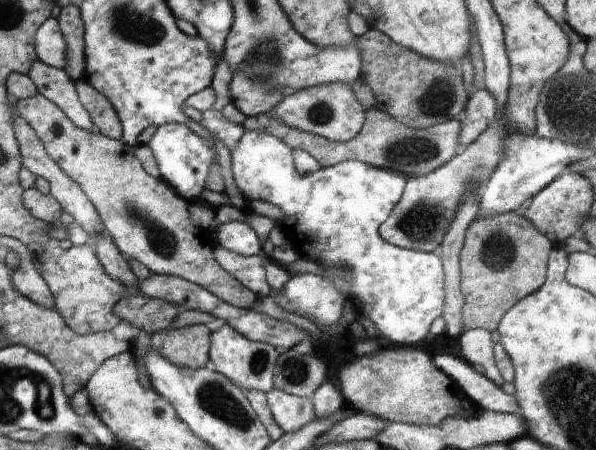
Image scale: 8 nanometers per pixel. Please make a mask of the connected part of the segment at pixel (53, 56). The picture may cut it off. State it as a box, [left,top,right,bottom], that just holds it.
[35,18,67,70]

